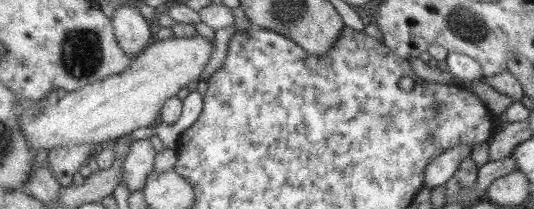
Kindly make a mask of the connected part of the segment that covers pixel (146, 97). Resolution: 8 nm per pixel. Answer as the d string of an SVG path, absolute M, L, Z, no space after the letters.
M197 33L189 37L174 36L168 40L157 41L137 54L123 72L66 92L59 100L51 99L43 114L37 114L31 122L24 123L18 118L19 129L25 135L31 150L37 152L38 148L49 150L67 145L113 141L123 135L129 135L132 130L152 127L158 121L160 108L165 100L175 97L189 82L201 79L201 72L211 55L212 47L213 41L209 43L205 37Z

